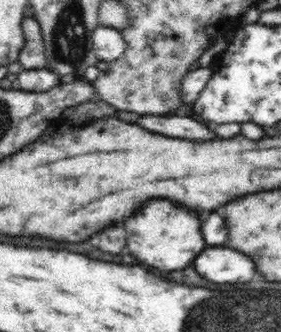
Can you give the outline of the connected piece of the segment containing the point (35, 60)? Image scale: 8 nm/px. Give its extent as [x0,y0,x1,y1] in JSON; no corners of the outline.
[17,16,49,70]

